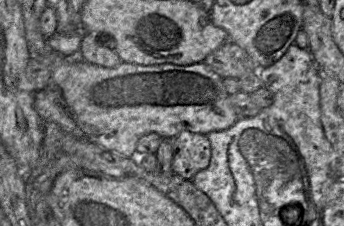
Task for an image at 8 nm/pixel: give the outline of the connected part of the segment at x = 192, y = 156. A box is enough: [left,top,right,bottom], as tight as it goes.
[172,131,211,179]

